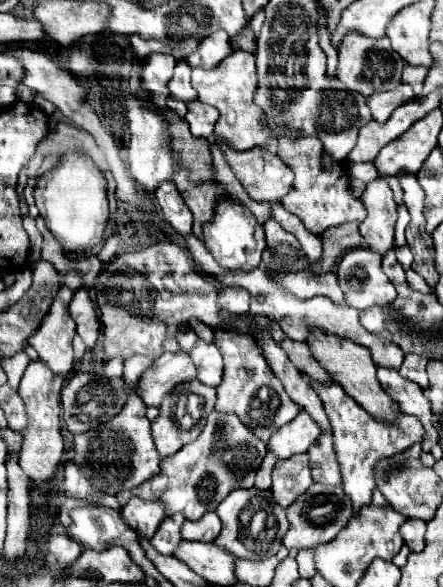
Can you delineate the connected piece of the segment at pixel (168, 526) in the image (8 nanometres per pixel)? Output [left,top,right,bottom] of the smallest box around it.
[149,514,185,554]

